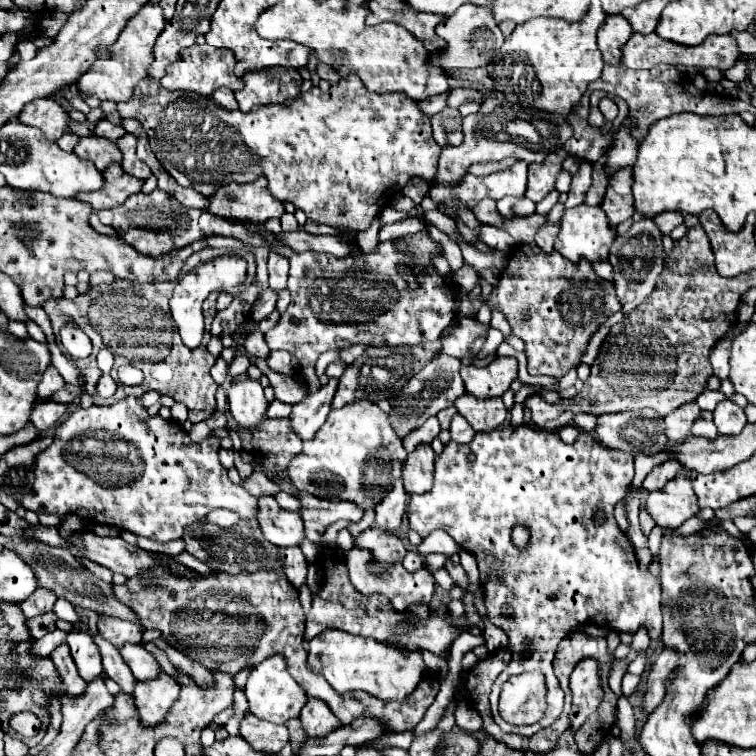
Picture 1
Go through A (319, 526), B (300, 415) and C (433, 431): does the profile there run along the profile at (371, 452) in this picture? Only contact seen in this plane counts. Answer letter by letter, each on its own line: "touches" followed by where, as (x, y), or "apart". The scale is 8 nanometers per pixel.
A: touches (332, 500)
B: touches (320, 428)
C: touches (404, 446)

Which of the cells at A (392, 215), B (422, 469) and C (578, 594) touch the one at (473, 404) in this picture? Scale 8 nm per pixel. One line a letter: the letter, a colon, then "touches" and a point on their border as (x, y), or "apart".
A: apart
B: apart
C: touches (492, 429)

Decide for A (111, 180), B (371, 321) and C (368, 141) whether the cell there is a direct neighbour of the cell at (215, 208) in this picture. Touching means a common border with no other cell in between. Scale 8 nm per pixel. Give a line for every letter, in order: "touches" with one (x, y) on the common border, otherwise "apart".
A: apart
B: touches (253, 222)
C: touches (250, 182)

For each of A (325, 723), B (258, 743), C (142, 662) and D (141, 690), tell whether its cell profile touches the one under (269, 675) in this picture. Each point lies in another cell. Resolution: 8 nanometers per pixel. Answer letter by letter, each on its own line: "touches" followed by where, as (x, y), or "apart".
A: touches (303, 707)
B: touches (265, 720)
C: apart
D: apart

